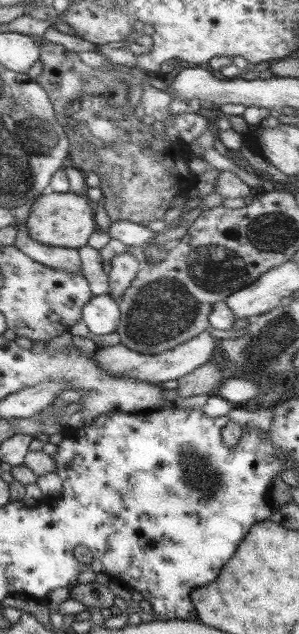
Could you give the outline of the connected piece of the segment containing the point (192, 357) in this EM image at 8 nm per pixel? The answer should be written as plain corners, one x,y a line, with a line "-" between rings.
208,328
197,336
189,338
187,342
174,346
171,350
163,350
157,355
139,354
127,349
121,343
117,343
95,350
93,360
97,362
97,366
103,368
103,372
107,376
127,376
127,378
135,378
135,380
141,380
141,382
163,383
167,380
177,380
181,376
193,372
201,364
205,364
212,356
212,352
216,351
214,340
215,338
211,336

